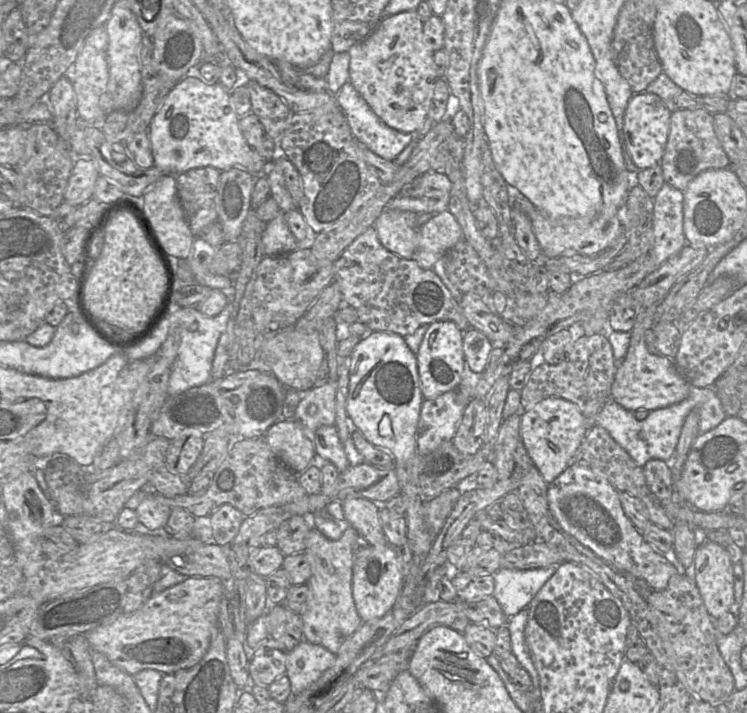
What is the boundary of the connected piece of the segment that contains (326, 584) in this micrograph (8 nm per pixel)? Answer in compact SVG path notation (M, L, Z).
M349 525L341 538L334 541L313 527L306 537L304 553L311 566L311 576L306 584L309 587L309 602L301 614L303 638L309 643L323 646L334 655L362 624L352 596L352 545L357 534L358 531Z

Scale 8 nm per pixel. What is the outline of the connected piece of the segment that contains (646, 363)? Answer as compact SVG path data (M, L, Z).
M659 303L641 308L630 331L631 340L628 351L618 362L614 381L611 386L611 398L629 411L640 409L653 411L679 403L689 395L690 384L679 374L674 360L660 354L651 353L646 346L646 331L652 329L654 316Z

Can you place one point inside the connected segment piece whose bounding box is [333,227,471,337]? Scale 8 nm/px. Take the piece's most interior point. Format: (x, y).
(392, 294)

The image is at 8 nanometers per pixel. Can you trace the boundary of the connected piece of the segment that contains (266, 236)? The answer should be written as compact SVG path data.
M282 212L267 223L262 234L262 244L266 256L282 255L297 249L298 243Z

